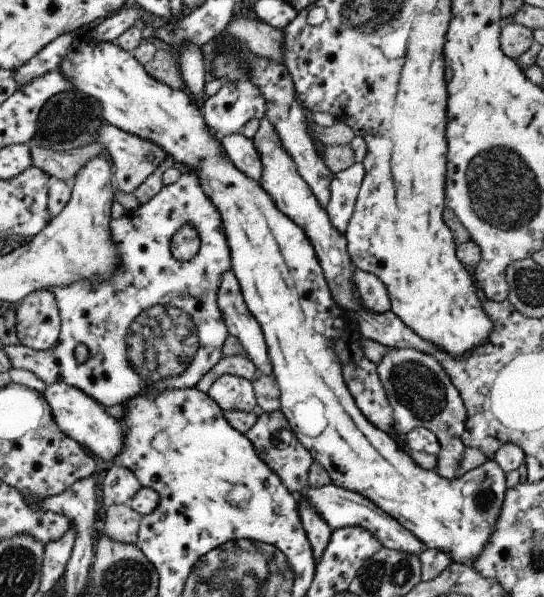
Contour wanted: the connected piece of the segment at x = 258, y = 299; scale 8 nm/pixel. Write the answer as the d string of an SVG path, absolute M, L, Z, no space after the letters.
M94 24L83 26L74 32L73 42L71 42L71 46L67 48L65 58L61 60L61 64L59 64L57 70L63 74L61 78L65 78L65 80L71 84L73 91L83 92L83 94L87 94L89 98L93 98L93 100L99 104L99 108L101 108L101 118L106 123L115 126L115 128L119 128L122 132L127 132L142 140L149 140L150 142L153 142L153 144L157 144L166 156L168 155L173 158L175 163L178 162L181 166L185 166L185 168L189 168L189 171L197 174L201 190L203 190L203 193L207 198L215 204L215 208L217 208L219 214L221 214L223 232L225 232L227 247L229 248L229 259L231 262L230 272L233 272L235 279L237 280L247 310L249 310L249 313L255 318L255 322L257 322L257 325L262 332L266 345L266 352L272 367L271 375L279 390L280 412L283 414L283 417L296 440L309 452L313 461L316 461L319 466L323 466L323 470L329 474L329 479L332 484L339 486L339 488L351 490L351 492L357 492L357 494L361 494L361 496L365 496L365 498L371 500L371 502L373 502L377 508L383 510L387 516L391 516L393 520L399 522L399 525L403 526L405 530L409 530L409 534L413 534L413 536L423 544L423 549L443 550L443 552L447 552L447 554L451 556L451 562L455 564L473 564L473 560L479 556L479 552L483 550L485 542L489 540L489 536L491 536L491 532L493 532L493 524L495 524L495 520L497 520L497 516L499 516L499 512L501 512L501 504L503 504L506 490L506 477L503 470L501 470L494 459L486 459L483 464L473 468L473 470L463 473L458 478L447 480L447 478L438 476L435 469L423 470L423 468L416 466L415 462L407 456L406 449L402 446L400 441L389 434L378 430L363 417L363 414L361 414L357 409L357 406L355 406L349 390L347 390L343 383L341 369L342 360L335 347L335 342L339 340L339 336L341 336L341 332L343 332L345 326L345 316L343 315L343 311L333 302L330 296L327 282L324 279L317 258L315 257L314 251L307 241L305 234L299 229L299 226L296 226L289 218L286 218L277 208L275 208L275 204L273 204L271 198L269 198L257 182L251 180L251 178L247 178L247 176L243 176L239 170L235 170L235 166L232 166L225 153L221 150L220 142L211 132L209 132L209 130L207 130L205 120L203 120L200 110L191 100L189 100L189 98L187 98L187 96L185 96L185 94L183 94L182 90L172 90L165 84L150 78L143 69L143 65L139 64L130 53L124 52L121 48L117 48L115 44L112 44L111 42L93 42L93 40L89 38L89 32L91 32L91 29L93 28Z

